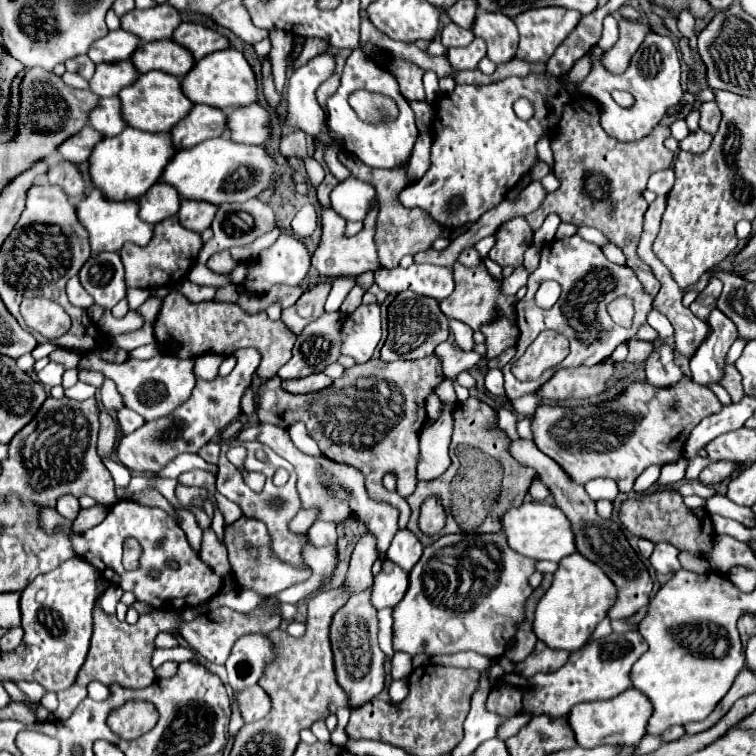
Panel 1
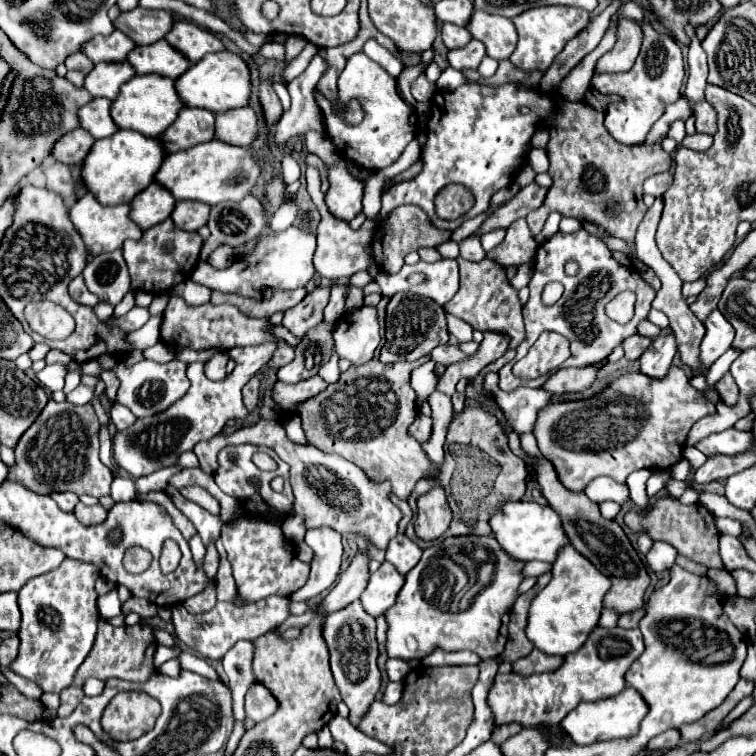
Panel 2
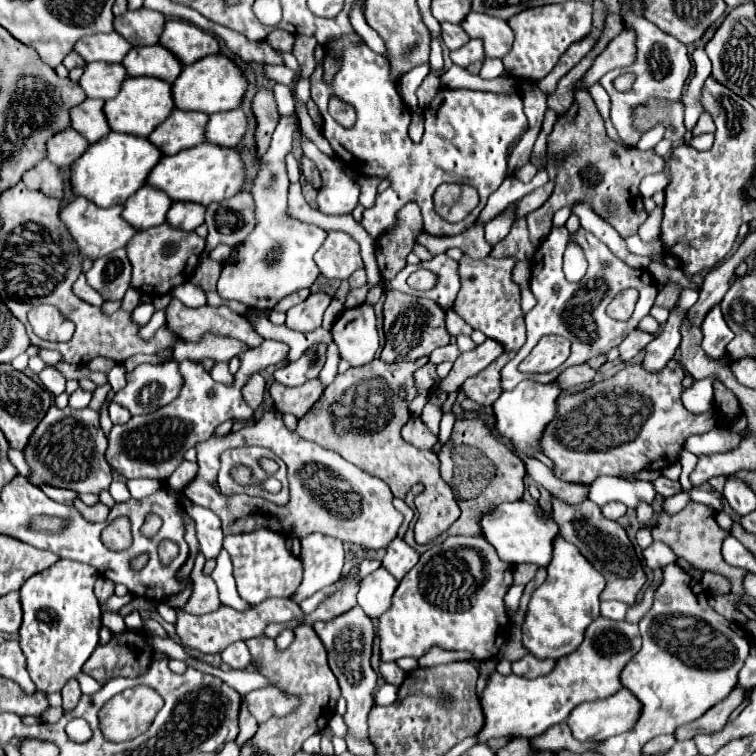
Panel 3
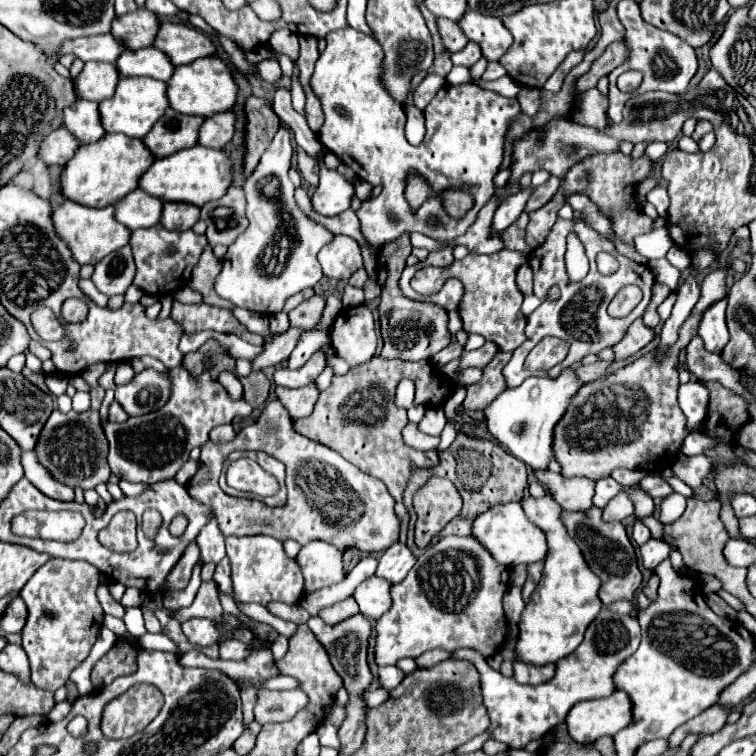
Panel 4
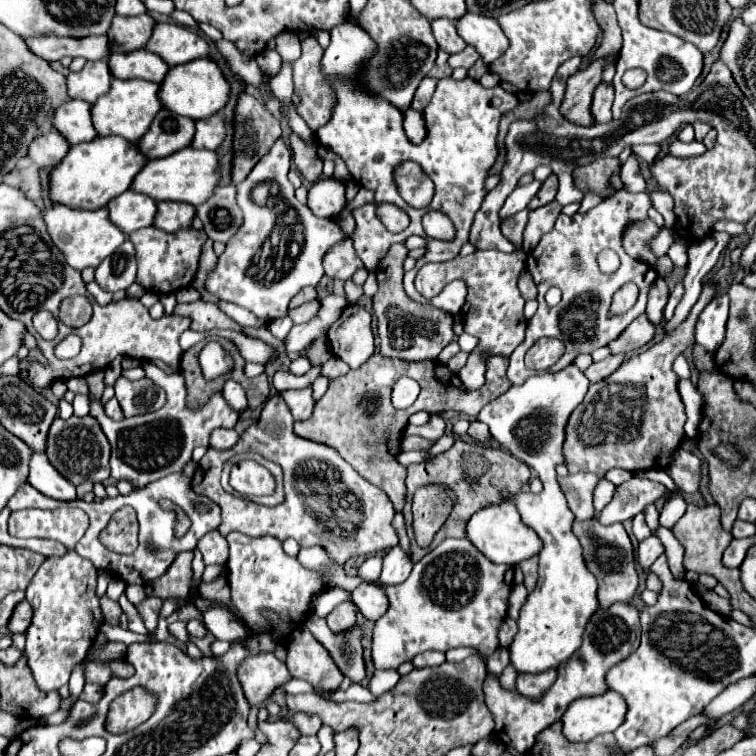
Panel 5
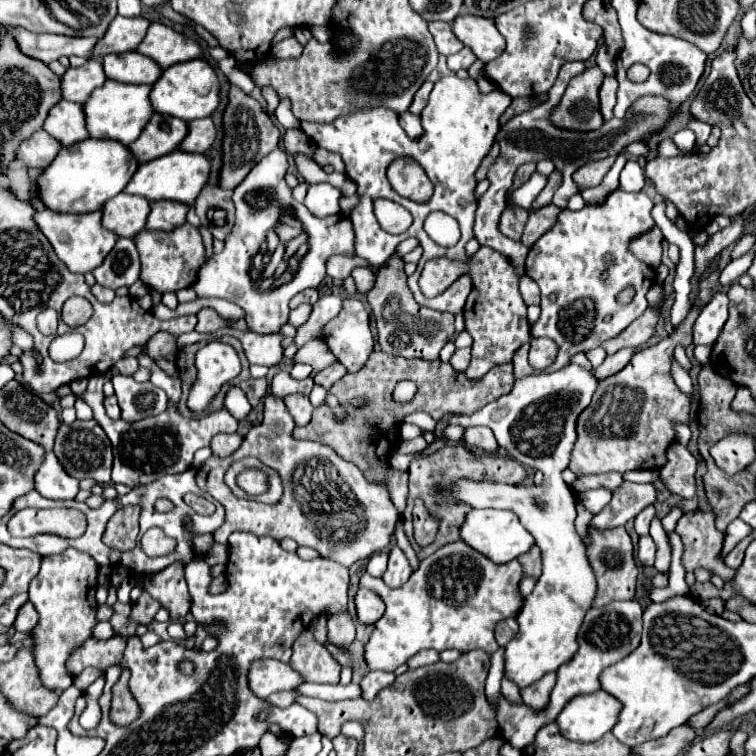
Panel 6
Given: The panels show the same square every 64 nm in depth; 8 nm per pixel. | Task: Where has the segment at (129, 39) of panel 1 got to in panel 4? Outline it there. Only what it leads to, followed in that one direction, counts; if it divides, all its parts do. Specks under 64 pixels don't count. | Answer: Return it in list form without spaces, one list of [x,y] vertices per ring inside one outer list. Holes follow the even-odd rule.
[[[100,34],[100,36],[88,36],[88,38],[76,38],[76,40],[62,42],[58,56],[74,54],[76,58],[84,62],[90,62],[90,60],[116,62],[122,50],[124,46],[118,44],[110,34]]]

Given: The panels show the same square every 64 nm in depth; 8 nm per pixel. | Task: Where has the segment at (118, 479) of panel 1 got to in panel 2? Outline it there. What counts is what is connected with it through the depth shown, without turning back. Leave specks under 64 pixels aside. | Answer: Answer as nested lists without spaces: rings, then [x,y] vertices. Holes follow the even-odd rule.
[[[108,426],[101,427],[99,431],[100,439],[100,459],[110,468],[112,472],[115,471],[116,466],[112,457],[112,441]]]

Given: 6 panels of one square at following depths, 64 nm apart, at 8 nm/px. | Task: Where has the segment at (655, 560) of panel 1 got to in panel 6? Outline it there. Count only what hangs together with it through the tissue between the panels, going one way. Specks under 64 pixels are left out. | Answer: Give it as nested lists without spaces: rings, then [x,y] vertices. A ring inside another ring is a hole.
[[[640,536],[638,542],[638,560],[642,566],[652,566],[654,564],[654,554],[656,554],[656,546],[654,540],[650,536]]]

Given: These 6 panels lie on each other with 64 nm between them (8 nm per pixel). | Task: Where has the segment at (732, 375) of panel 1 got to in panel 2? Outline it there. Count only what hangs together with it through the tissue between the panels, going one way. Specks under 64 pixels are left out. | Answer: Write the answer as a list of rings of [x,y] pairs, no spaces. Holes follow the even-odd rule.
[[[724,374],[718,384],[716,384],[716,390],[720,394],[720,400],[726,404],[726,406],[734,406],[736,400],[738,400],[738,388],[736,388],[736,382],[732,380],[732,374]]]

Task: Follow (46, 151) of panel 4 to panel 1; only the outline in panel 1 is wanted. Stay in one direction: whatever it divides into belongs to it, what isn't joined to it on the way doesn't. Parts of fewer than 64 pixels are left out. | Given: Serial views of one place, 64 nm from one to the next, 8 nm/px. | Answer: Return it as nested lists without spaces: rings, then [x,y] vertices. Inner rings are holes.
[[[84,126],[78,134],[70,136],[68,140],[64,140],[60,144],[58,152],[62,154],[64,160],[74,162],[74,164],[80,164],[80,162],[88,160],[90,152],[92,152],[92,148],[94,148],[94,144],[98,140],[102,140],[102,136],[96,130],[92,130],[90,126]]]

